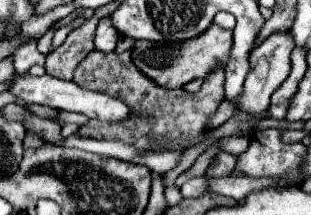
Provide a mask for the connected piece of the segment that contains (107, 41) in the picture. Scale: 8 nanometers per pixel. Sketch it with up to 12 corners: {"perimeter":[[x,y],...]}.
{"perimeter":[[110,16],[100,18],[94,30],[94,46],[112,52],[118,32]]}

